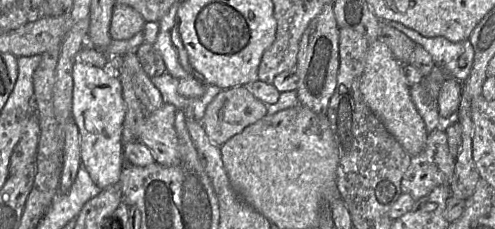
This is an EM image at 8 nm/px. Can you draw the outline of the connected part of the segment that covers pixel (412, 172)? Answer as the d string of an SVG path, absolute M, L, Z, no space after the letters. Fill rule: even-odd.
M448 122L428 133L423 150L411 157L402 176L401 192L411 195L414 201L429 194L437 186L449 186L456 157L449 152L444 131L447 126Z

